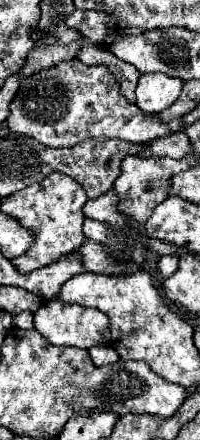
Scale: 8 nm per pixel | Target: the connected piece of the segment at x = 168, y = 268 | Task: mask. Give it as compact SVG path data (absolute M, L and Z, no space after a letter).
M163 256L161 260L159 260L159 270L161 270L161 276L165 278L165 276L171 276L175 270L177 270L177 266L179 266L179 260L173 256Z

